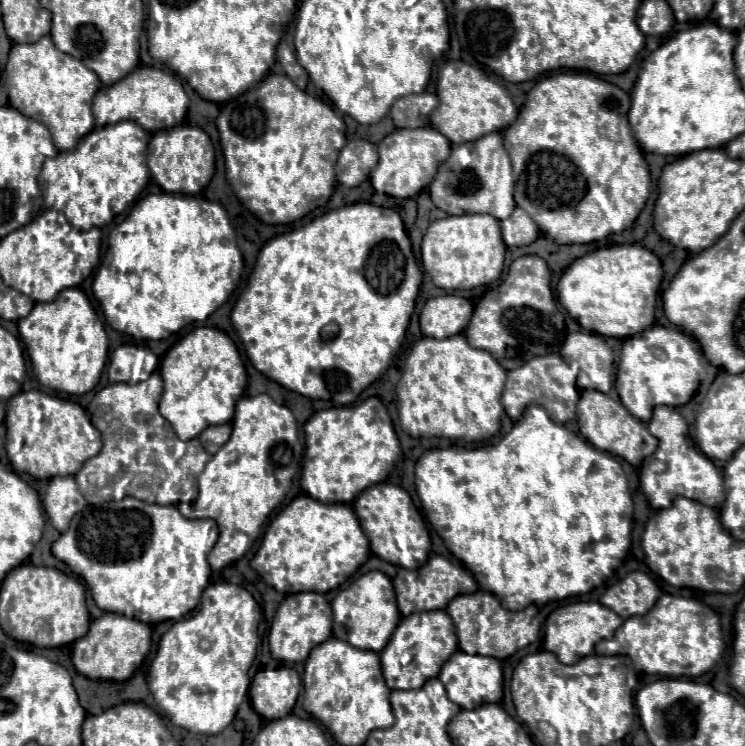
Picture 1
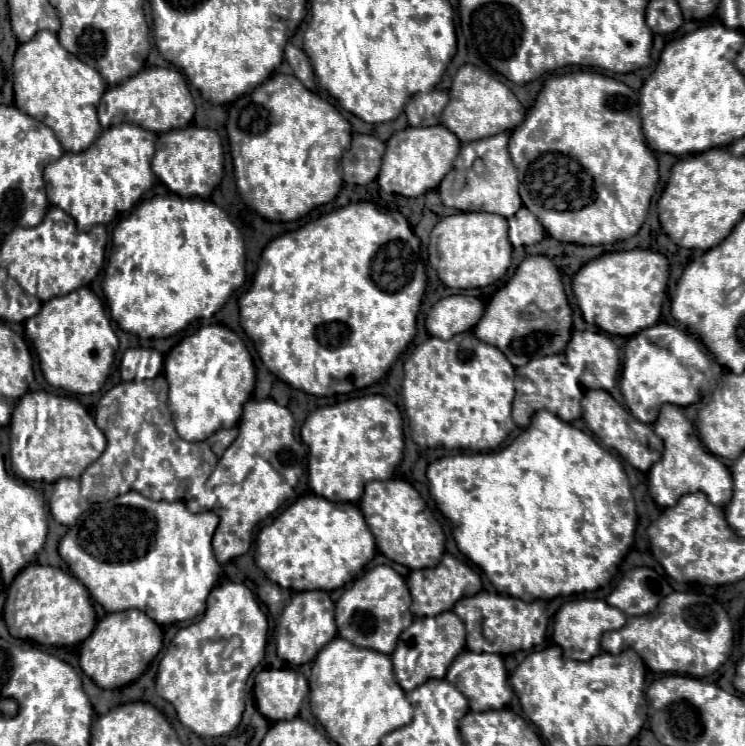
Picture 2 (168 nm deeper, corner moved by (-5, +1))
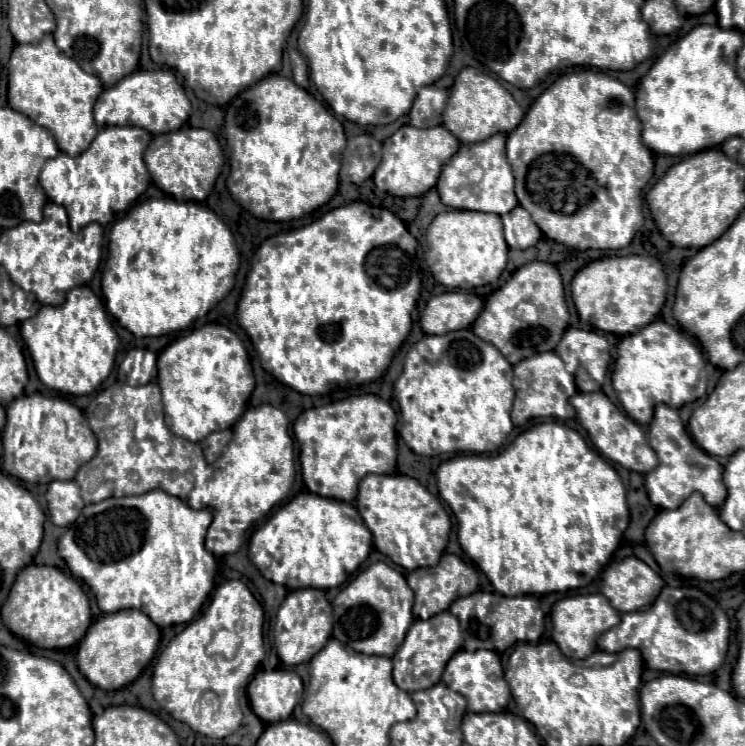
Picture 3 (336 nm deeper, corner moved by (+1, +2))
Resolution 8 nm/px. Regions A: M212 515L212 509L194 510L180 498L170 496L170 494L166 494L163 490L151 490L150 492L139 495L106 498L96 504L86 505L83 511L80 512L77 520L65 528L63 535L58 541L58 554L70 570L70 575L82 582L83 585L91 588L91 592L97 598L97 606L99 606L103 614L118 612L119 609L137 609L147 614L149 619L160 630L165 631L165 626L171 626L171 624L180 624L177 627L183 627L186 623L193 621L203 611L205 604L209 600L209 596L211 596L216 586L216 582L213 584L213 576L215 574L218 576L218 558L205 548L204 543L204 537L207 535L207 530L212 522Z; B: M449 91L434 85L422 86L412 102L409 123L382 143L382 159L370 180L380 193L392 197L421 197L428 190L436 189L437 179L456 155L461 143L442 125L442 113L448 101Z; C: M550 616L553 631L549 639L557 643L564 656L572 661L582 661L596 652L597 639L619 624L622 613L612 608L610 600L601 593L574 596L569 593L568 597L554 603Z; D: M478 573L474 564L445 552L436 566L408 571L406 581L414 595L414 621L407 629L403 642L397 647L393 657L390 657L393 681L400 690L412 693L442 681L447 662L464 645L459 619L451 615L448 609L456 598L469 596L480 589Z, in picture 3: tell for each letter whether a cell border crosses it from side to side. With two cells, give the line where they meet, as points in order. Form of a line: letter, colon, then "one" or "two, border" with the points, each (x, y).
A: one
B: two, border (409, 123), (421, 128), (435, 124), (441, 125)
C: one
D: two, border (447, 610), (444, 609), (429, 619), (414, 619)

